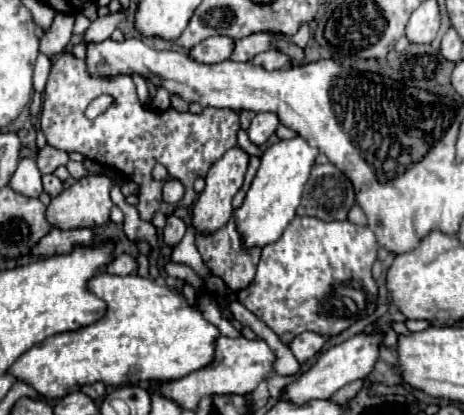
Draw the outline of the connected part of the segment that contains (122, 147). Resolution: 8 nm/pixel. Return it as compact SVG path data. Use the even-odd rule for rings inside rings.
M64 52L52 64L44 106L42 106L42 132L48 146L64 152L80 152L94 162L114 168L124 178L132 178L140 186L140 204L136 206L142 220L152 220L156 210L172 214L178 206L190 206L196 200L194 180L206 176L210 166L224 156L226 150L236 146L236 134L240 128L238 114L234 110L204 108L202 114L180 114L174 108L164 112L154 112L152 108L140 104L136 86L131 76L116 76L112 80L92 78L86 72L86 62ZM102 94L116 98L116 104L94 120L84 116L86 106ZM154 164L162 164L168 170L168 180L178 178L186 186L186 194L180 202L168 204L162 200L162 182L152 178Z

